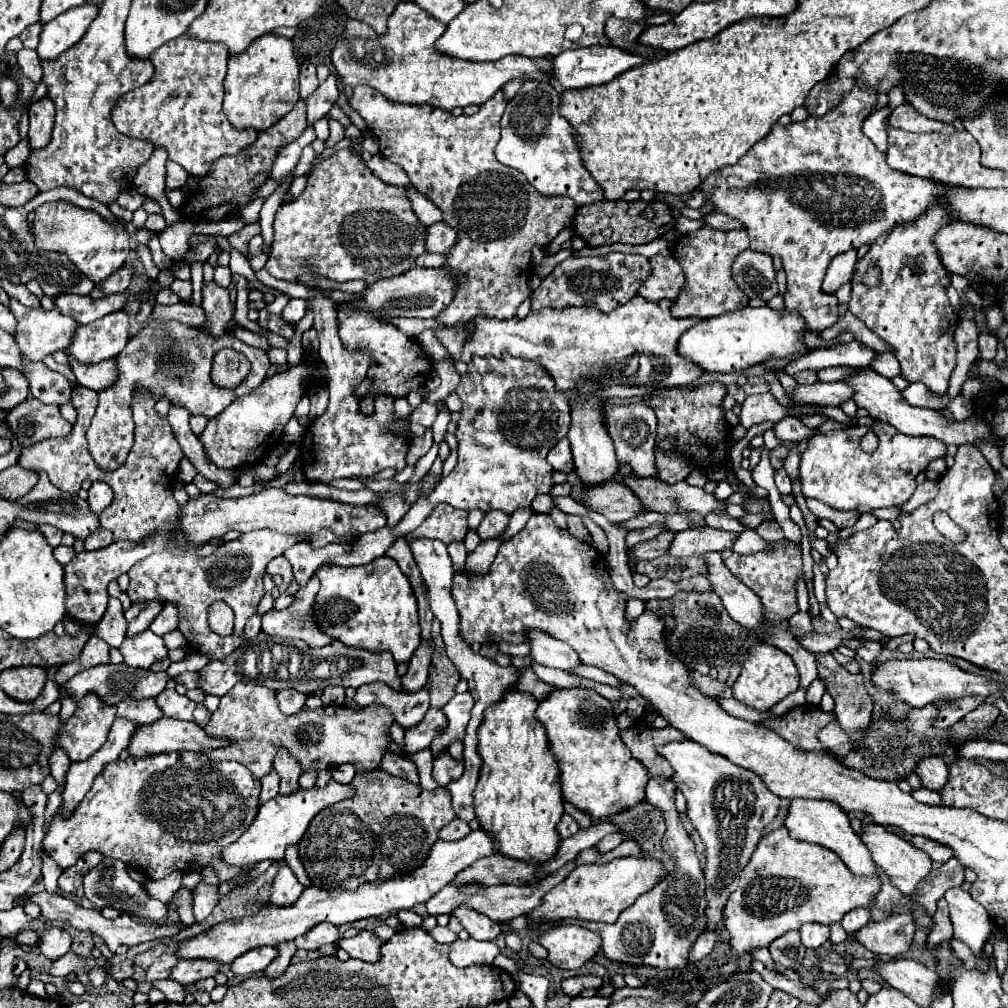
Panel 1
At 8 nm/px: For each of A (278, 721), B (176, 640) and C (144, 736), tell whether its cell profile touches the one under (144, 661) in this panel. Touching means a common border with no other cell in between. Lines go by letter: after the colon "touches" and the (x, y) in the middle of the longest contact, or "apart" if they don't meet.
A: apart
B: touches (164, 643)
C: apart

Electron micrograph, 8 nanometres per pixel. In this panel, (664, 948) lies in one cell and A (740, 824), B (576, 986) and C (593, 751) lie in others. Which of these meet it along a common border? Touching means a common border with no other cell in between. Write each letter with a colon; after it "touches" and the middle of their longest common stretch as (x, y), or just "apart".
A: touches (704, 897)
B: apart
C: touches (645, 789)

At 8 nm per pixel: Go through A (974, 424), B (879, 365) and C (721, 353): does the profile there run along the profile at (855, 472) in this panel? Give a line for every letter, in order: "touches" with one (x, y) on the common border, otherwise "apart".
A: touches (908, 434)
B: apart
C: apart

